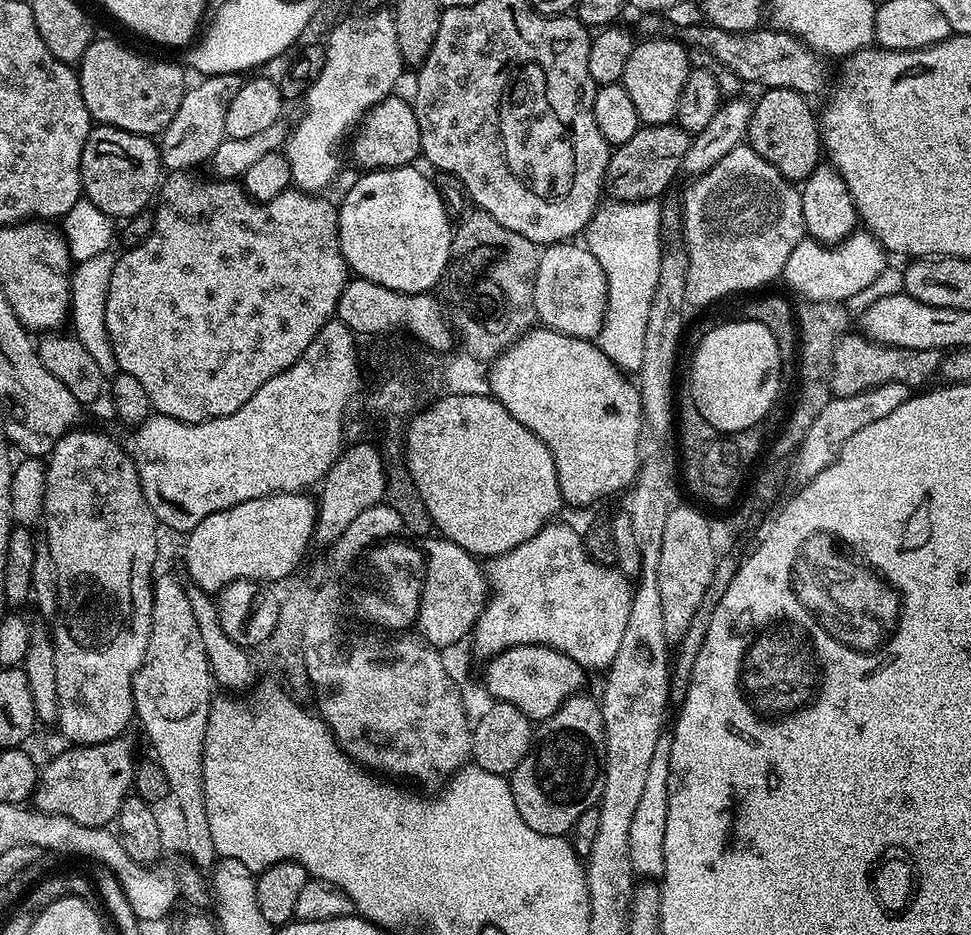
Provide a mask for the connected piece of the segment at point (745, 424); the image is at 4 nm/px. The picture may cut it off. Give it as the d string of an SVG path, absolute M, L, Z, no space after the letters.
M747 318L732 320L729 324L720 324L712 328L700 340L696 353L692 356L692 388L690 394L694 398L694 406L710 426L719 432L744 432L747 428L756 428L759 420L776 404L776 395L780 392L780 367L782 361L778 342L774 342L774 334L766 330L758 322Z

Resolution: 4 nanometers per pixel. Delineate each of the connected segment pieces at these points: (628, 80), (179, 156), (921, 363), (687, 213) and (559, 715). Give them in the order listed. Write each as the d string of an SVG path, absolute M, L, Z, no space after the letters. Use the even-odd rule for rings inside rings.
M660 34L655 38L644 38L641 44L640 41L633 43L622 83L634 102L634 110L638 110L641 125L675 121L678 98L682 98L682 86L686 86L689 71L690 52L679 39L667 40L664 34Z
M238 72L205 76L197 79L197 84L187 89L178 106L178 114L170 121L158 140L160 162L165 169L173 173L192 170L195 164L211 161L219 144L226 139L223 127L224 112L230 106L234 94L244 85L245 77ZM208 124L216 124L216 128L208 128Z
M845 334L834 346L832 355L832 378L830 387L833 396L856 395L884 383L904 383L912 390L919 389L932 375L941 371L942 356L939 351L910 350L909 348L895 348L889 344L879 344L876 340L869 340L863 334Z
M747 146L730 150L730 154L726 154L726 158L722 158L722 162L718 162L710 170L699 173L693 180L696 181L684 192L684 241L682 241L682 247L688 254L686 298L689 305L712 304L715 300L720 300L723 296L730 295L731 292L748 292L751 288L760 288L763 284L770 283L771 280L779 281L784 275L786 258L790 258L790 253L794 251L794 246L798 246L798 242L805 239L806 236L804 219L802 218L800 188L793 181L788 180L782 174L778 174L778 170L774 170L774 166L770 166L770 162L766 162L766 158L762 158L754 149Z
M577 694L571 696L549 720L539 721L534 732L532 748L526 758L510 773L510 783L514 794L514 806L518 806L518 814L522 814L522 822L530 826L530 830L538 830L538 834L547 836L564 836L571 833L578 818L586 814L586 810L597 807L604 789L606 770L606 746L604 745L604 723L599 703L595 699Z

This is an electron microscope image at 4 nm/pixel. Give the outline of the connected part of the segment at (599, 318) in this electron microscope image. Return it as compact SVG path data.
M561 242L549 244L541 251L538 262L538 274L534 282L534 306L539 323L574 338L595 341L602 330L602 322L608 305L608 287L606 274L602 266L598 266L598 258L590 254L590 250L580 242Z

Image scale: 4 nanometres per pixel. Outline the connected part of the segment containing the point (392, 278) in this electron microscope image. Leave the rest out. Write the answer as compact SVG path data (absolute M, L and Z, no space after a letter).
M405 166L403 168L377 168L375 170L365 171L364 176L360 176L352 184L352 189L344 196L344 201L338 204L338 219L340 222L340 249L344 255L344 261L348 263L349 269L359 279L369 280L375 284L386 286L390 290L399 292L428 292L432 287L441 283L444 271L448 269L448 255L452 249L452 234L454 231L453 221L444 208L442 198L438 194L435 183L429 177L424 176L419 167Z

